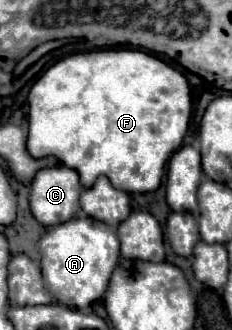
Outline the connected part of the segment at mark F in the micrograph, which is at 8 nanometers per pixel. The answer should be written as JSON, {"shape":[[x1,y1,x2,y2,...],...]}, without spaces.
{"shape":[[143,50,83,52,59,60,29,92,29,140,33,158,55,156,67,168,77,170,81,184,91,188,99,176,107,176,125,192,153,192,161,186,169,156,181,146,191,118,189,84,181,72]]}

